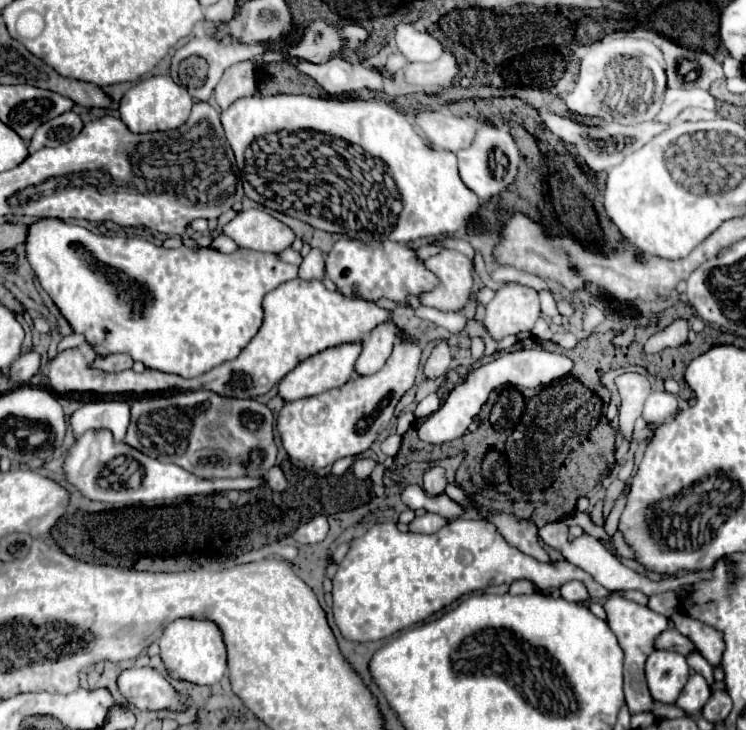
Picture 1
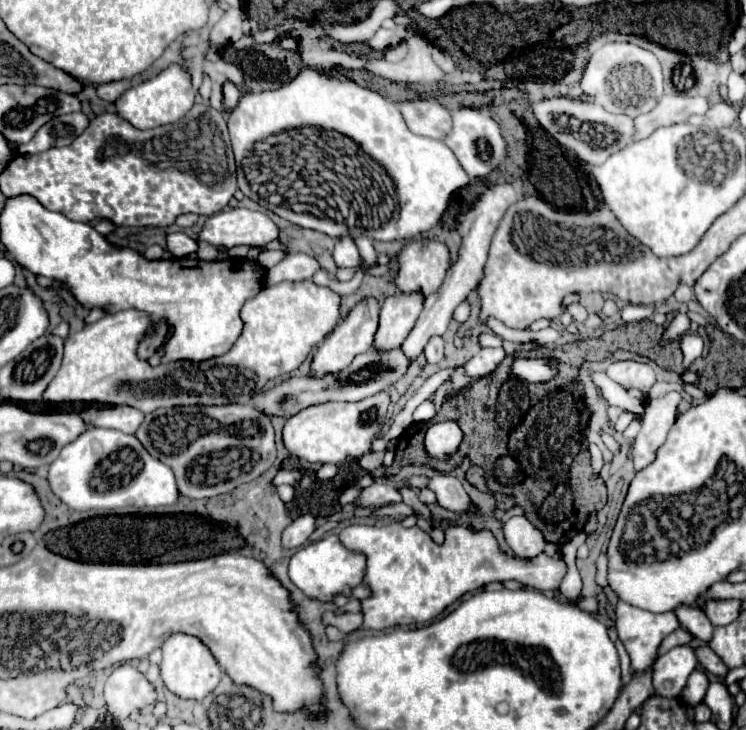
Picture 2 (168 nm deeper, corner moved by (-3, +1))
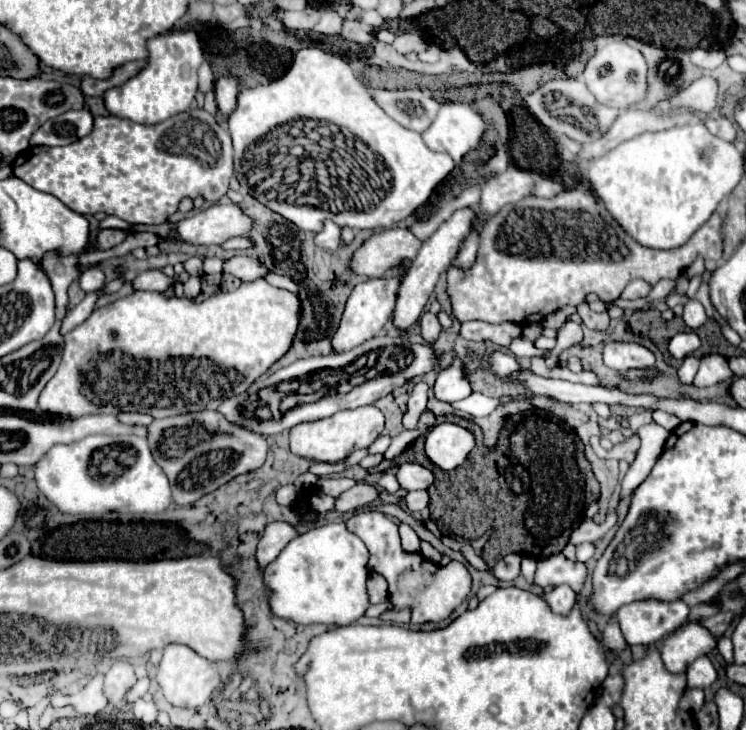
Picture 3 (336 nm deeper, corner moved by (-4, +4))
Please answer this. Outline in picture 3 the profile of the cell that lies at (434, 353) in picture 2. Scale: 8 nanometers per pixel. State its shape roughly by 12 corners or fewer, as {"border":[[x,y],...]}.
{"border":[[429,311],[421,315],[421,335],[427,343],[435,343],[441,325]]}

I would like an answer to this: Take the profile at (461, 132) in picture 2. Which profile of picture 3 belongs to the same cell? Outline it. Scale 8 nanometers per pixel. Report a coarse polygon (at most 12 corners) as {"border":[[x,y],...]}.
{"border":[[443,103],[421,133],[455,163],[475,149],[487,123],[463,103]]}

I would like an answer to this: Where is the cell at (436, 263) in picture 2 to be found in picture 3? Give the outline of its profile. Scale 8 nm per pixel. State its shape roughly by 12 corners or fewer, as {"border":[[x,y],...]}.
{"border":[[405,227],[373,233],[351,271],[381,277],[421,241]]}

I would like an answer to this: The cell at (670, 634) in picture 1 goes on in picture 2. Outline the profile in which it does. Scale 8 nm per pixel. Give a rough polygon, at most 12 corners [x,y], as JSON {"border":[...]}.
{"border":[[708,646],[694,648],[704,670],[720,678],[726,664]]}

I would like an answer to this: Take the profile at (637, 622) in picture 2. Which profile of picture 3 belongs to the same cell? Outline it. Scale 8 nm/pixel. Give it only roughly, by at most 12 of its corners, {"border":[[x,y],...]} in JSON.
{"border":[[645,599],[617,611],[629,645],[667,637],[689,615],[683,601]]}

